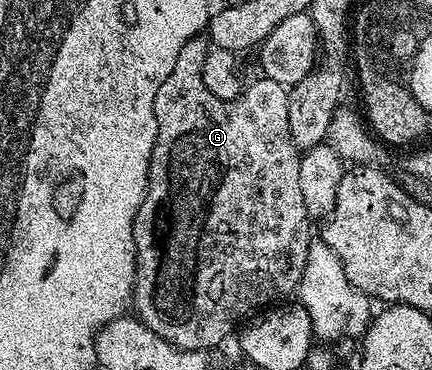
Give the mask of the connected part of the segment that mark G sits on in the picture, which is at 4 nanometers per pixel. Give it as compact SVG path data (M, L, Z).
M203 35L188 40L186 46L182 46L182 54L178 54L178 62L174 64L174 70L170 70L170 78L166 78L166 82L158 86L158 94L154 98L156 141L148 167L148 189L142 206L138 206L138 214L132 227L136 243L136 281L132 287L131 303L134 305L135 315L147 328L154 330L158 338L166 338L166 342L179 348L199 352L212 350L215 344L222 343L232 331L235 333L236 323L243 316L251 317L253 315L251 312L255 308L263 309L265 306L275 305L291 297L297 291L303 268L308 260L308 248L314 241L313 221L308 215L306 202L302 198L302 186L298 183L301 153L290 138L289 89L273 80L259 78L260 80L254 81L249 88L247 85L238 98L233 100L214 98L214 94L206 90L206 82L202 82L202 66L206 62L208 51L210 51L210 44Z

